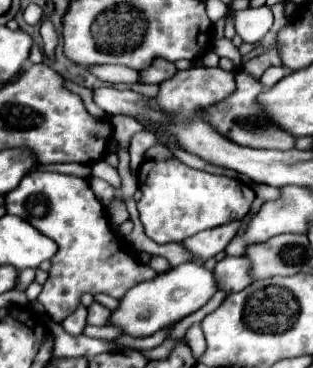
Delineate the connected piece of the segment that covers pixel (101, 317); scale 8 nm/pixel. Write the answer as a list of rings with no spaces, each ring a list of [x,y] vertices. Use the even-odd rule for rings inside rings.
[[[93,302],[89,306],[89,316],[87,316],[87,322],[91,326],[109,326],[109,318],[111,318],[111,310],[107,310],[105,306]]]

